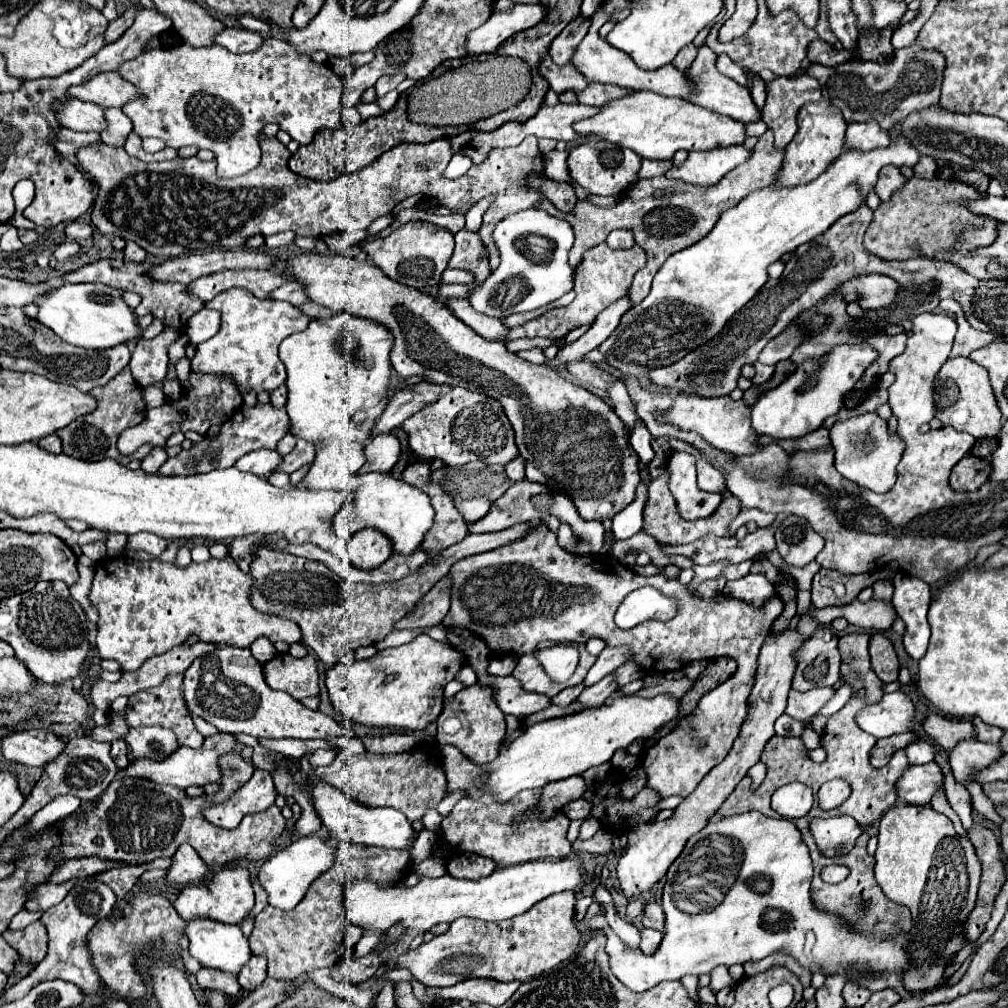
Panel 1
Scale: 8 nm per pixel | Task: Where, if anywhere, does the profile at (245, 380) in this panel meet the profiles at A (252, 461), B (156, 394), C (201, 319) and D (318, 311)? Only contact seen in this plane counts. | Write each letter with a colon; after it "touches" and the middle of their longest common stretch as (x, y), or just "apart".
A: apart
B: apart
C: touches (219, 323)
D: touches (305, 313)

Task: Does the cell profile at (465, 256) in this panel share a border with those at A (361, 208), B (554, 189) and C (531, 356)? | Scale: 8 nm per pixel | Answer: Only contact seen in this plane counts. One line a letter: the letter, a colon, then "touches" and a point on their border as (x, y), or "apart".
A: touches (485, 250)
B: apart
C: apart

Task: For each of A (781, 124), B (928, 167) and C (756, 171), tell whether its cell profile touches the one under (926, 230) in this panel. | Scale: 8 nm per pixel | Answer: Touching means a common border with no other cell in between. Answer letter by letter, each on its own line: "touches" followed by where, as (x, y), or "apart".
A: apart
B: touches (924, 178)
C: apart

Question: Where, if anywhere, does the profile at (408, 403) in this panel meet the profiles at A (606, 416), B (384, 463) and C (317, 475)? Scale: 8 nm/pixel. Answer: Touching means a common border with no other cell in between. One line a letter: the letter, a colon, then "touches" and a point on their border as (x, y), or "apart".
A: touches (437, 384)
B: touches (381, 433)
C: touches (377, 417)

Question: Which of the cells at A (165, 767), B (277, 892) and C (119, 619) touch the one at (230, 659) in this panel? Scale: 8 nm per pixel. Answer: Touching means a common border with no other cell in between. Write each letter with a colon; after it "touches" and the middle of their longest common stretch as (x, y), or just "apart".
A: touches (227, 732)
B: apart
C: touches (233, 645)

